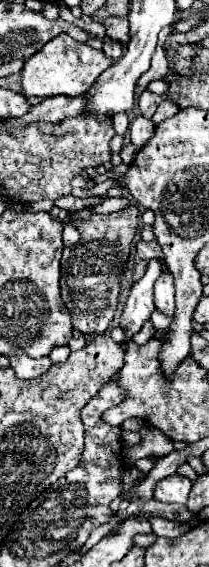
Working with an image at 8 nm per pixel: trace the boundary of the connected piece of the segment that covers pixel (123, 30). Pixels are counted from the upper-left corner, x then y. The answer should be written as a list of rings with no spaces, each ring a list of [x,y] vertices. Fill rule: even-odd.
[[[110,18],[104,22],[106,36],[114,40],[122,40],[124,44],[128,42],[128,20],[126,18]]]

